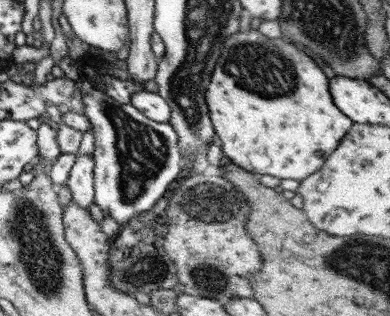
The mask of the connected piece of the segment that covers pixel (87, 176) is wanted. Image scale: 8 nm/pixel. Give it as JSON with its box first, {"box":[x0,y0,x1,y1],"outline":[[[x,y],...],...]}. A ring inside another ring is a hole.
{"box":[67,152,95,212],"outline":[[[78,152],[70,169],[67,186],[71,190],[72,198],[78,206],[90,212],[90,206],[95,200],[94,167],[95,162],[92,155],[83,155]]]}

